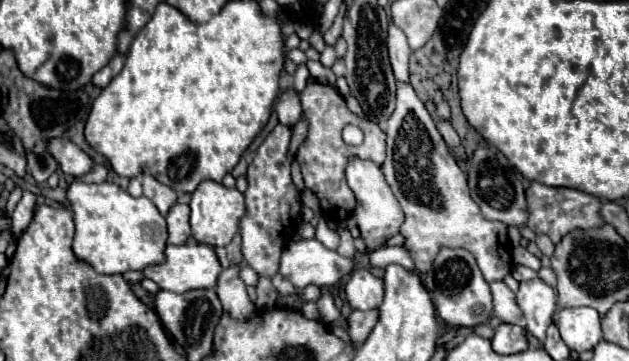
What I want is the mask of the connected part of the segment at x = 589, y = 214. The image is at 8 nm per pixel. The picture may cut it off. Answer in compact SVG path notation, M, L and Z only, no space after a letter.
M532 181L532 185L526 189L526 201L528 201L528 227L540 235L548 235L554 243L558 239L578 227L600 227L604 221L600 217L600 199L594 195L586 195L576 189L566 187L548 187L538 181Z

